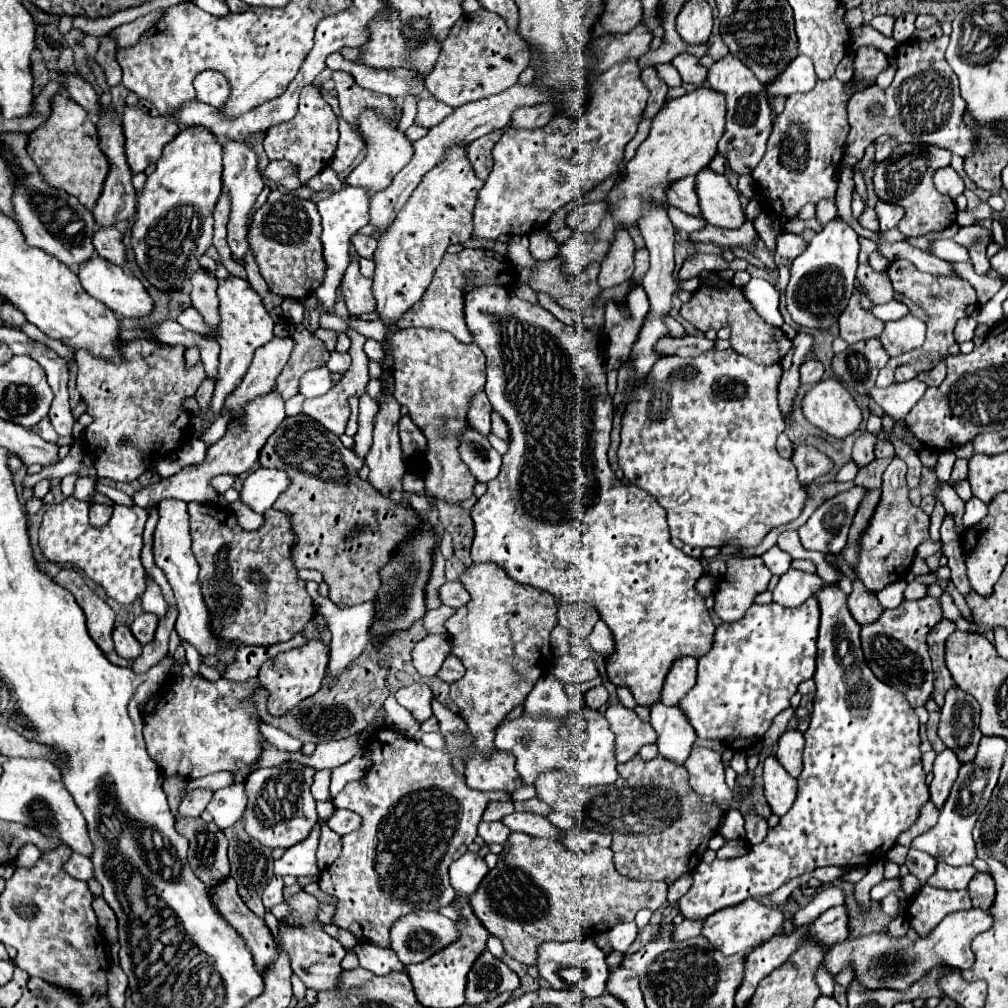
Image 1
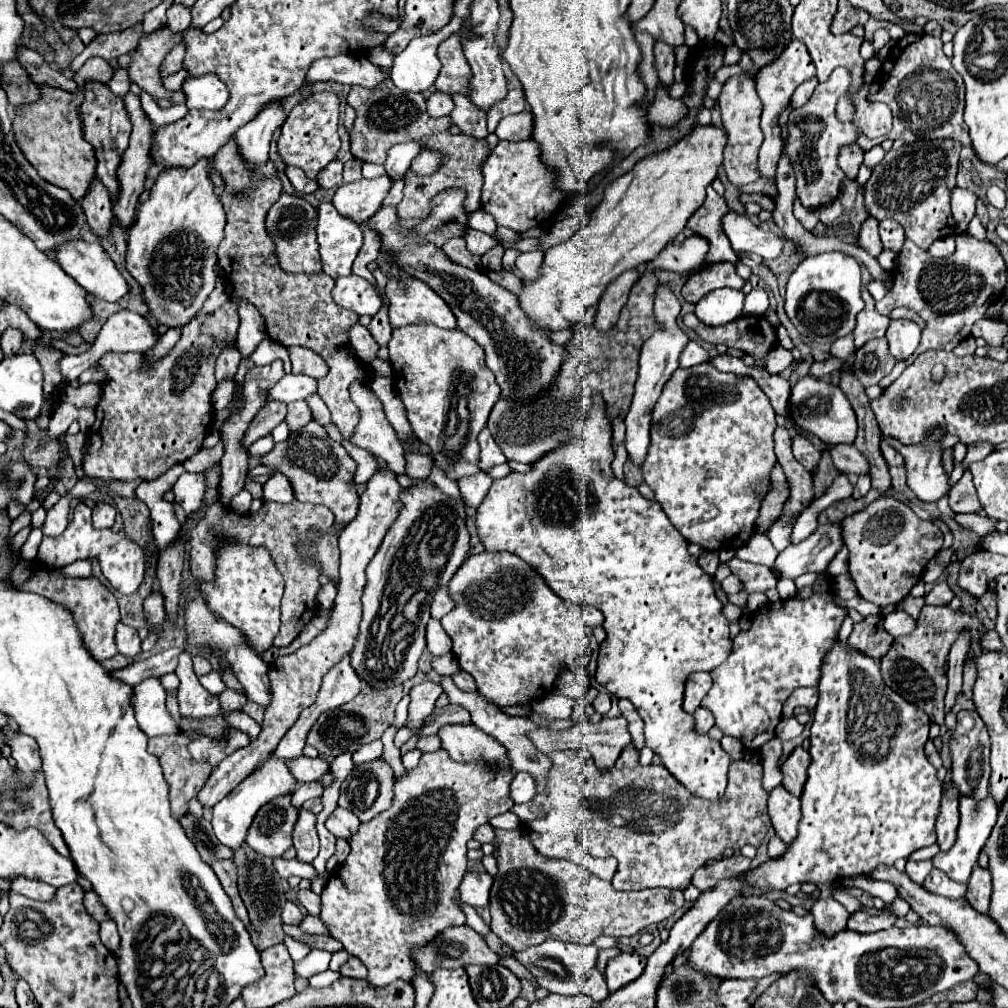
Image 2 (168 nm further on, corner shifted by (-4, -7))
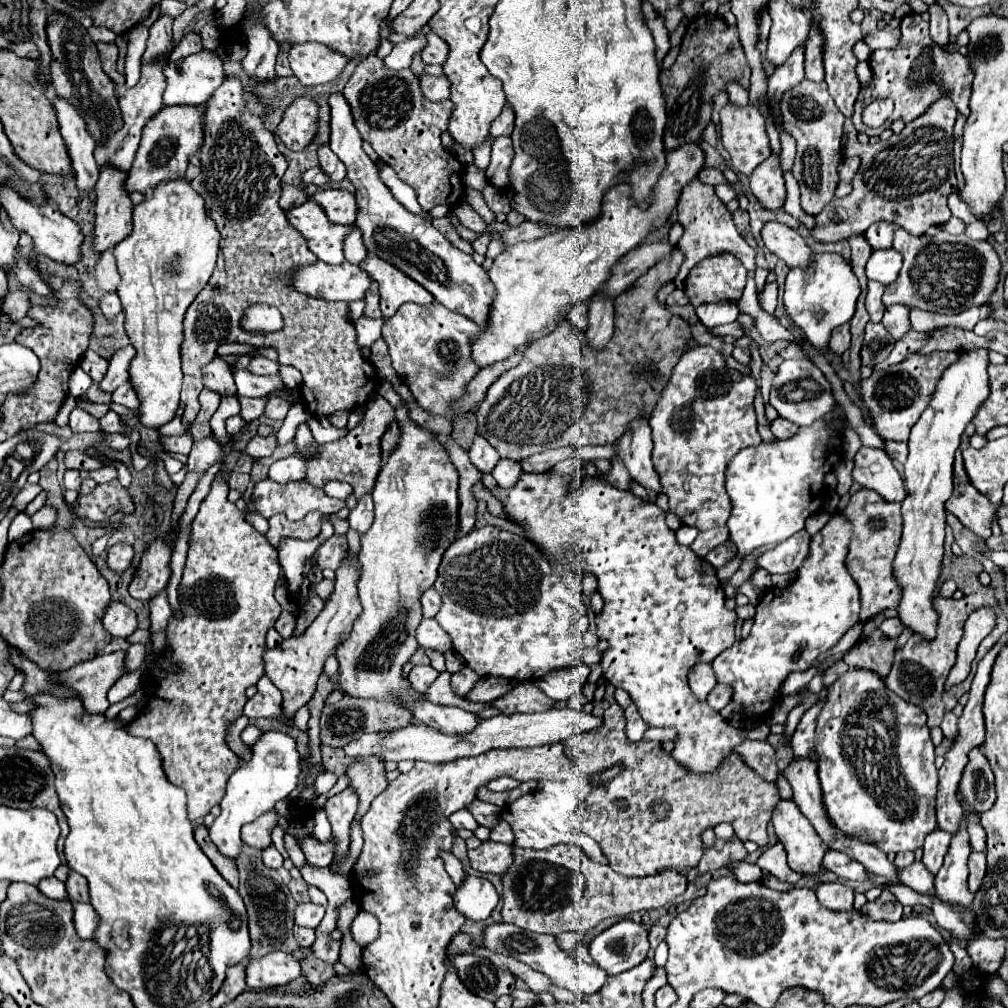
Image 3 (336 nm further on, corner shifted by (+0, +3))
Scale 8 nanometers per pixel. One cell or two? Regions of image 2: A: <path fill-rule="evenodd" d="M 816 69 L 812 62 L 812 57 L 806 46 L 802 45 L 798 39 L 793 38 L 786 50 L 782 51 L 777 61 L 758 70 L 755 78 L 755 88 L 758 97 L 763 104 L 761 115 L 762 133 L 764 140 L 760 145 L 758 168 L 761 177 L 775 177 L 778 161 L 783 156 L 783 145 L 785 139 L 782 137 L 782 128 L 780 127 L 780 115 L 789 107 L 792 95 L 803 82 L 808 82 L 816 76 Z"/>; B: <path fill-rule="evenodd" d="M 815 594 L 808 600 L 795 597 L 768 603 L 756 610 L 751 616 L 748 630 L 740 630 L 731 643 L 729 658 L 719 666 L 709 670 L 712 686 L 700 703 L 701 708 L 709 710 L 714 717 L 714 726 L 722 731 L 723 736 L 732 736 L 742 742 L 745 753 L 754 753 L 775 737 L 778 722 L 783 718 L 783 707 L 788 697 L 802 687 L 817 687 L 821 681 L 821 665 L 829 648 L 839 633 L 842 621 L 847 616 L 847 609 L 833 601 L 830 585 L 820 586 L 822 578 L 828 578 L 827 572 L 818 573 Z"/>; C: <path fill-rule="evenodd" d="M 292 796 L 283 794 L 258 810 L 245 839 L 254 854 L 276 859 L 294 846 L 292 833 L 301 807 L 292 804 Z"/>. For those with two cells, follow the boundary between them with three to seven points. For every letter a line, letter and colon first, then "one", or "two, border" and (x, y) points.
A: one
B: one
C: one

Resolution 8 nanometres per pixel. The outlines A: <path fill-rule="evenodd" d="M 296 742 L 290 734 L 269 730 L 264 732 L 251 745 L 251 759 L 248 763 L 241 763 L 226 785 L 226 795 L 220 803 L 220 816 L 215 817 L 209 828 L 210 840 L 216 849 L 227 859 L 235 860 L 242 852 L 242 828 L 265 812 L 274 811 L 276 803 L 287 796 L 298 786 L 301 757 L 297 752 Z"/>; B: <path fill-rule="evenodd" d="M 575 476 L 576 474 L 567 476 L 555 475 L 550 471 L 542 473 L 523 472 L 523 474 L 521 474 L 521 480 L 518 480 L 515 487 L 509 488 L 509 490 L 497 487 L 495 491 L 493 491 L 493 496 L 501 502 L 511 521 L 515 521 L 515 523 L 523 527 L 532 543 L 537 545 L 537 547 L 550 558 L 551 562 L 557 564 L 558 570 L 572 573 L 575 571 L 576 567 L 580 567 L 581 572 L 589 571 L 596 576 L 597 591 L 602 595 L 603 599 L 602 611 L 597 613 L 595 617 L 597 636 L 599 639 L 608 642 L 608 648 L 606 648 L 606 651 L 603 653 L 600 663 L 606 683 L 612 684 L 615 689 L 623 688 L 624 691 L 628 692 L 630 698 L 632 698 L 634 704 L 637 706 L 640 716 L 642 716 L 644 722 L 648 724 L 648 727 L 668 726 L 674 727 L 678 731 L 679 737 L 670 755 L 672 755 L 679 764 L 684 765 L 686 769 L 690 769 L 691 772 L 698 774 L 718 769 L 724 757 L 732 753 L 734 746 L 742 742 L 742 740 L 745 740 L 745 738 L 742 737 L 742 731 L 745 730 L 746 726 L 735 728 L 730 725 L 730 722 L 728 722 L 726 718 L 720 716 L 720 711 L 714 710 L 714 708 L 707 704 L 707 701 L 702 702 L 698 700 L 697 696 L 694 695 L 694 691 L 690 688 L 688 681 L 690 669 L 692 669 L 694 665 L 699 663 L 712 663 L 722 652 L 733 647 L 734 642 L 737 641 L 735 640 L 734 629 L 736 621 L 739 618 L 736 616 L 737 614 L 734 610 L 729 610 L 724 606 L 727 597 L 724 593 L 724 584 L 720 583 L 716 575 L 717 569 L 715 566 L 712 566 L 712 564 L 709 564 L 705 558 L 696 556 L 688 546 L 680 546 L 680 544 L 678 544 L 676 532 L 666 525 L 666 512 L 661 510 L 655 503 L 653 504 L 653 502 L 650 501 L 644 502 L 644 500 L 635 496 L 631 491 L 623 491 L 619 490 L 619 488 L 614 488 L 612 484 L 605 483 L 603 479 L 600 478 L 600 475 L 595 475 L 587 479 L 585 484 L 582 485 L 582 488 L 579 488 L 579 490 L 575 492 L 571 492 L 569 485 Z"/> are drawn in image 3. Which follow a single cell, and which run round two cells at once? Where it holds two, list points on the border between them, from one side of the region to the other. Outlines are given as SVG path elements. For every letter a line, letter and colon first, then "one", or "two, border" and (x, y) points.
A: one
B: one

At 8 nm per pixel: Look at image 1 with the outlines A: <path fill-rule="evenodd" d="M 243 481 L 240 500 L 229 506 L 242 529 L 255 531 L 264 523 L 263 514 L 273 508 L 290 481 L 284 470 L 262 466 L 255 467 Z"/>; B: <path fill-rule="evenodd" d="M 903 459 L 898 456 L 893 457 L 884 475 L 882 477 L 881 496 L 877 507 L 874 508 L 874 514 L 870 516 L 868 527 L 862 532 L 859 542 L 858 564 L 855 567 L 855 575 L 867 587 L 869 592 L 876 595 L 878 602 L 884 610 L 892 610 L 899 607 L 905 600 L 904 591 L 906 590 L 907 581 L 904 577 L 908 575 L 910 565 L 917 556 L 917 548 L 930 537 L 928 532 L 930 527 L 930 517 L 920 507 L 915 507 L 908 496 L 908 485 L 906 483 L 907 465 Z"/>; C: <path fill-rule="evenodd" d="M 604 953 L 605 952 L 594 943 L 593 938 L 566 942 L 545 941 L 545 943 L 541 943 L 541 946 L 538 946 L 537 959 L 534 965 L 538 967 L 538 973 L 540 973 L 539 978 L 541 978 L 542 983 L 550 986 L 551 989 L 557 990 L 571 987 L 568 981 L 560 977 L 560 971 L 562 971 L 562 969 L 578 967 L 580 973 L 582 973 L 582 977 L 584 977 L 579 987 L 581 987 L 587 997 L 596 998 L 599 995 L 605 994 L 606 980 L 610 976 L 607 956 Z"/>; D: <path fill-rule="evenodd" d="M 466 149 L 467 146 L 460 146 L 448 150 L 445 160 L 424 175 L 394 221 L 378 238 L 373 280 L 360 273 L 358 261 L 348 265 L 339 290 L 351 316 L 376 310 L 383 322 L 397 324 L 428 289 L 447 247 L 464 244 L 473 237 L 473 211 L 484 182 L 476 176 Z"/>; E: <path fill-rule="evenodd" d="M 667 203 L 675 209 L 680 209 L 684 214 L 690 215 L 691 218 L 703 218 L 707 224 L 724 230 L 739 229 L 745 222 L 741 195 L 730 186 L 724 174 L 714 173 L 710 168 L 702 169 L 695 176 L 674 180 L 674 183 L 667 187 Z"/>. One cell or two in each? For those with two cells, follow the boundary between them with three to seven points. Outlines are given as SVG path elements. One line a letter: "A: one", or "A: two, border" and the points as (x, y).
A: two, border (239, 501), (241, 500), (262, 514)
B: two, border (903, 579), (888, 584), (876, 595)
C: one
D: two, border (373, 280), (371, 291), (376, 304), (375, 309)
E: two, border (695, 176), (694, 191), (697, 195), (698, 206), (703, 217)

